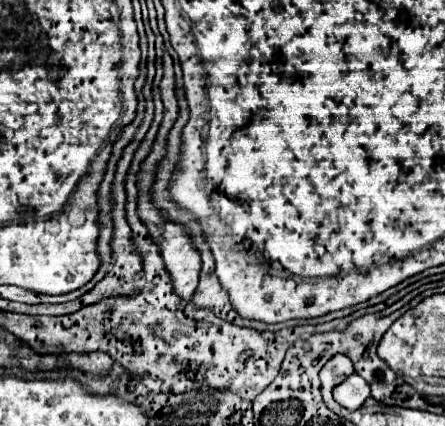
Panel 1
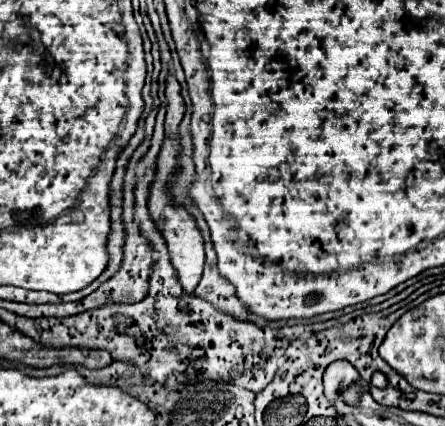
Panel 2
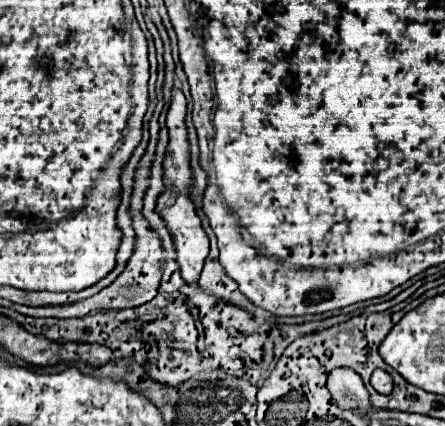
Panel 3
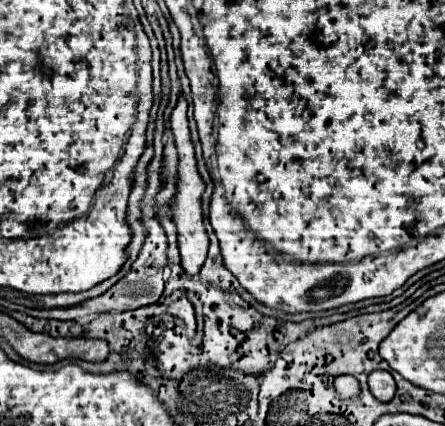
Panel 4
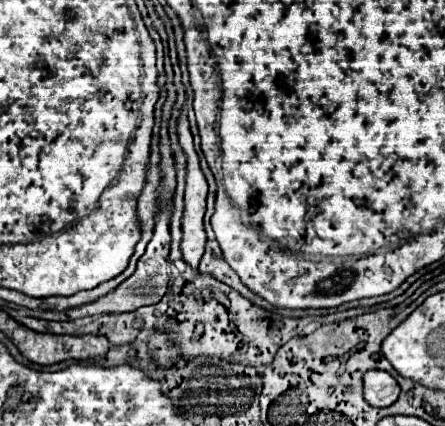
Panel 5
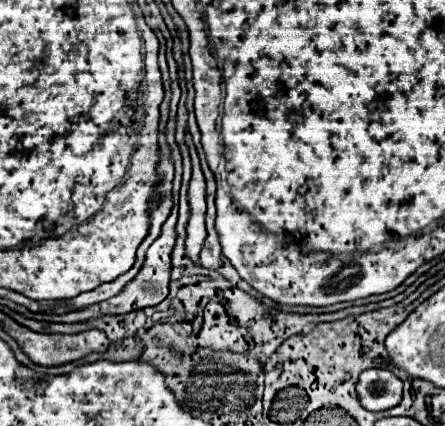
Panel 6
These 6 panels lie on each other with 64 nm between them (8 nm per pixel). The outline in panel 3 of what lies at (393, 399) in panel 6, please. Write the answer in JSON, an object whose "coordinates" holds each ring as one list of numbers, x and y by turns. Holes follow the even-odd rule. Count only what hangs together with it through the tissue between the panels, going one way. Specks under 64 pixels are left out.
{"coordinates":[[374,370,370,384,372,384,374,390,380,392,380,394,388,394,388,392,392,390,392,378,390,378,390,374,384,372,384,370]]}

